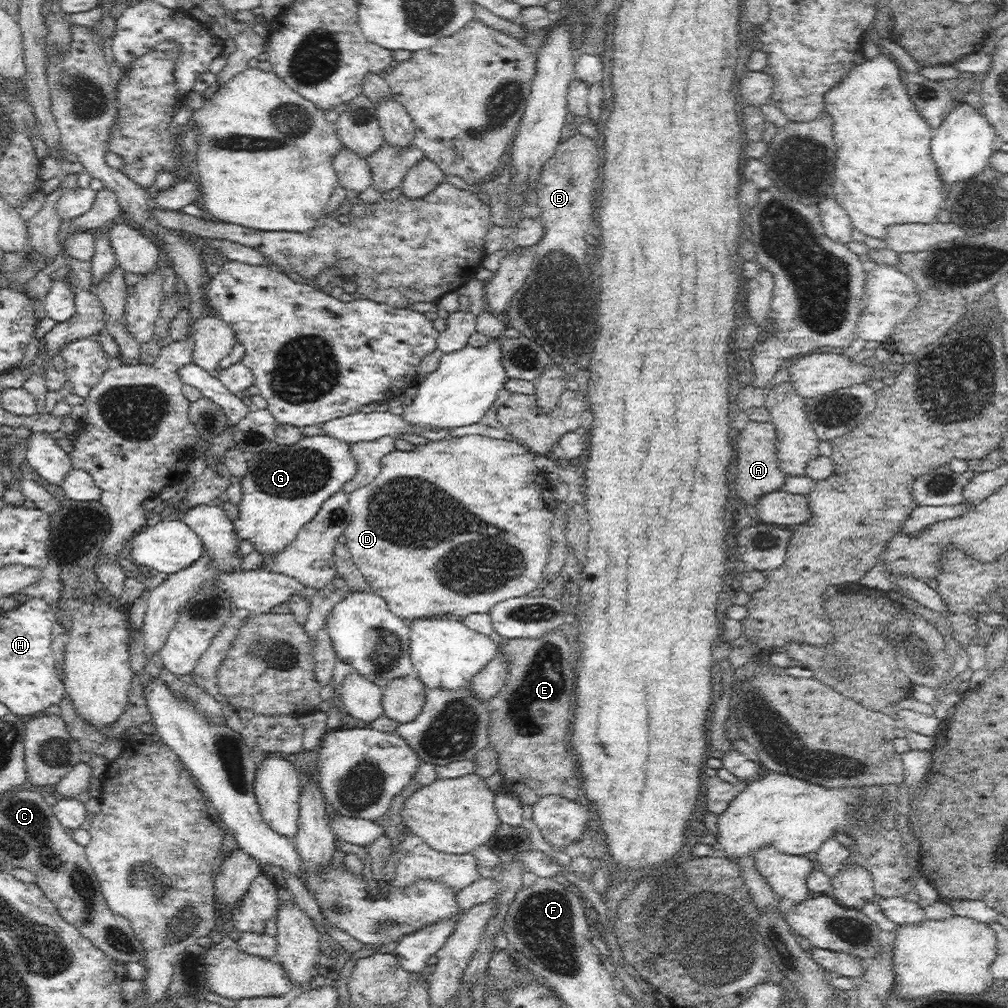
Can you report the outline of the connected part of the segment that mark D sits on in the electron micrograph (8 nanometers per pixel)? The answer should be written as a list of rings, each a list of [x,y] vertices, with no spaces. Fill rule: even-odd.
[[[449,434],[440,440],[416,445],[415,449],[410,451],[394,449],[392,452],[388,452],[386,456],[382,457],[381,469],[376,480],[347,494],[353,518],[345,531],[345,546],[372,592],[384,598],[394,615],[410,622],[417,618],[442,616],[443,614],[465,617],[472,613],[489,613],[494,605],[498,605],[498,602],[528,595],[543,586],[542,572],[548,564],[551,547],[550,526],[552,526],[554,514],[546,506],[546,502],[540,498],[540,490],[536,488],[536,486],[540,486],[540,484],[536,484],[536,476],[541,476],[541,473],[534,463],[535,455],[525,445],[512,438],[495,439],[479,434],[461,436]],[[430,504],[432,504],[432,512],[420,512],[420,510],[428,508]]]

